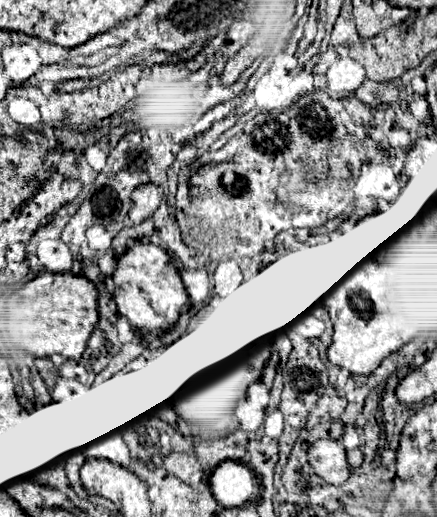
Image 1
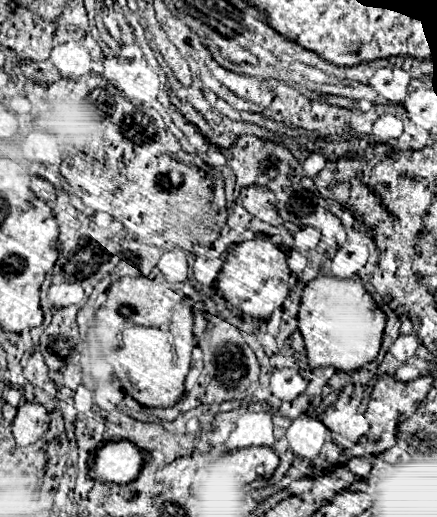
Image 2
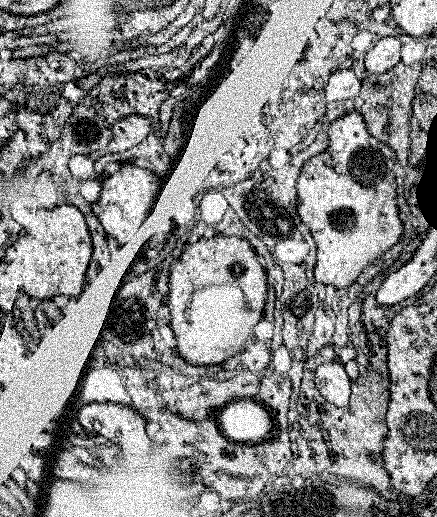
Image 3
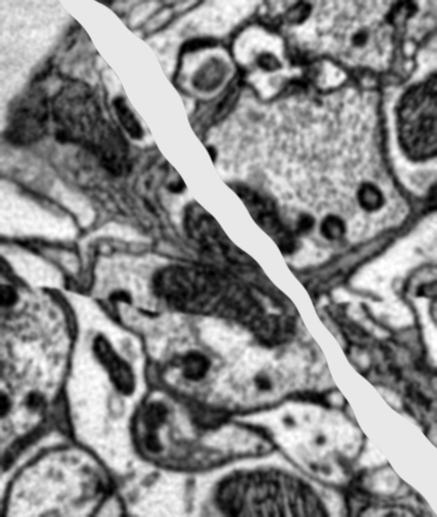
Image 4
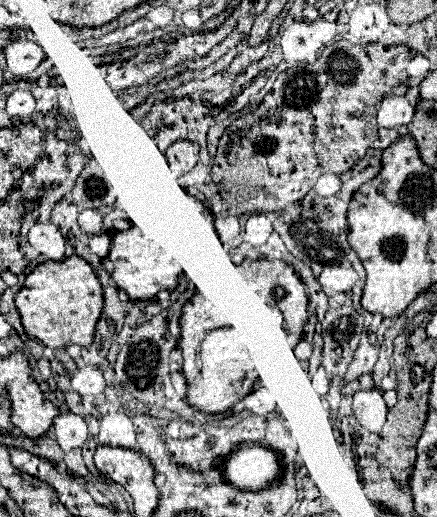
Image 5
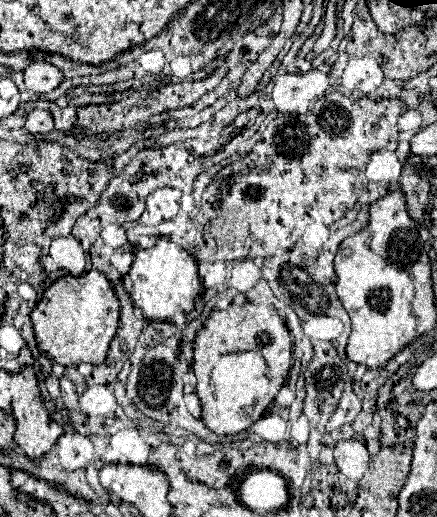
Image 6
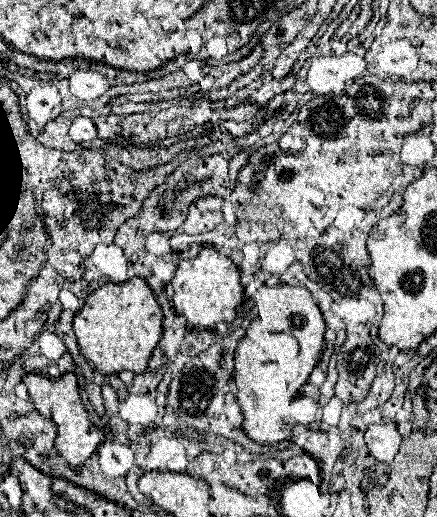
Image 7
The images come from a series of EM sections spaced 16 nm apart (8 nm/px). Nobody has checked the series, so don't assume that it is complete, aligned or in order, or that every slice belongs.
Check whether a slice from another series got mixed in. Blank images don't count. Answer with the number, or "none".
4

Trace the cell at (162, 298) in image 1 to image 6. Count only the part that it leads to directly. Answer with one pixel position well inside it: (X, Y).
(166, 279)

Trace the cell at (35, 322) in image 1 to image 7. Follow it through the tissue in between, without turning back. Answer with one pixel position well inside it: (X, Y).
(120, 325)

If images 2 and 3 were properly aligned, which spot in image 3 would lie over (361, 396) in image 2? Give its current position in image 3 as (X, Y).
(24, 324)

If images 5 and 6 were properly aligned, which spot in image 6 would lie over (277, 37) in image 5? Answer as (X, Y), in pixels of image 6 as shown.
(267, 87)

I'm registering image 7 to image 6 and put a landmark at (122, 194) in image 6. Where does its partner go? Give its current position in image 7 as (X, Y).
(165, 202)

